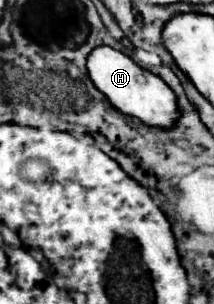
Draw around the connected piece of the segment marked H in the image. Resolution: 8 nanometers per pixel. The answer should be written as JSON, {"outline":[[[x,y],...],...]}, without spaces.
{"outline":[[[100,46],[92,50],[88,56],[88,74],[96,88],[100,88],[100,92],[108,96],[114,108],[118,108],[122,114],[142,120],[146,126],[170,130],[180,120],[180,108],[174,90],[160,76],[144,70],[124,52],[110,46]]]}

